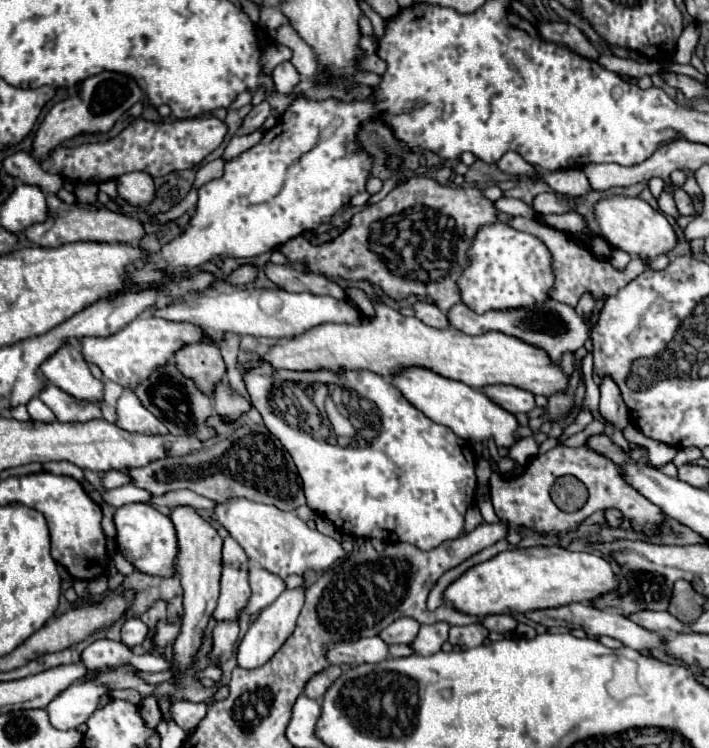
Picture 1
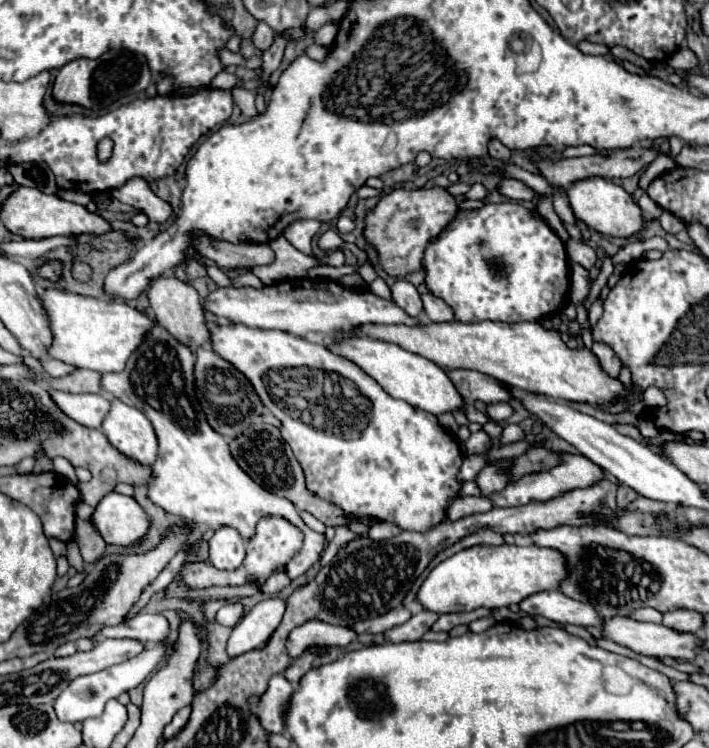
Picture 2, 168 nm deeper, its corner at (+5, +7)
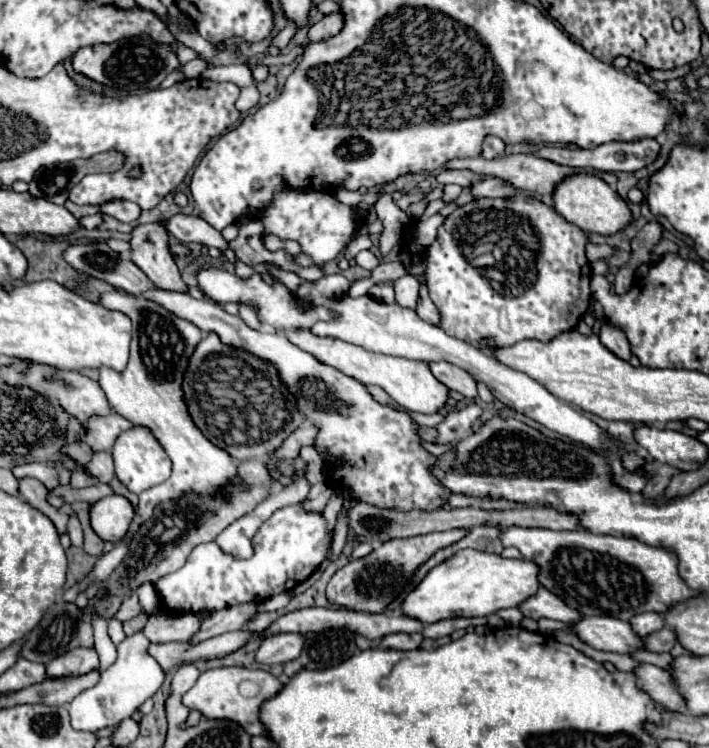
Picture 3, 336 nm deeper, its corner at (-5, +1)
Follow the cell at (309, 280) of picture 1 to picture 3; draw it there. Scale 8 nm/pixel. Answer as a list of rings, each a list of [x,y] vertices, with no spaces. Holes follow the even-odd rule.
[[[172,215],[164,219],[164,227],[170,235],[180,239],[182,243],[200,243],[206,247],[218,247],[218,249],[230,249],[228,241],[222,237],[220,231],[210,227],[202,217],[198,215]]]

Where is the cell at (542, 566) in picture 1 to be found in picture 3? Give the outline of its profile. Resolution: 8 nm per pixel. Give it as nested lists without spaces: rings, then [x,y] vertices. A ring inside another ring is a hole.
[[[466,549],[434,567],[424,581],[410,591],[402,609],[406,615],[420,619],[424,625],[452,617],[486,617],[500,609],[518,607],[534,595],[538,587],[538,565],[534,561],[504,559],[502,555]]]

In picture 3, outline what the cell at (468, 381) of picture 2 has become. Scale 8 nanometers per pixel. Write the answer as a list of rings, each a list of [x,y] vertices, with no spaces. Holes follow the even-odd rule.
[[[430,363],[430,369],[438,381],[448,385],[452,391],[462,393],[466,399],[478,399],[476,381],[460,367],[454,367],[450,363]]]

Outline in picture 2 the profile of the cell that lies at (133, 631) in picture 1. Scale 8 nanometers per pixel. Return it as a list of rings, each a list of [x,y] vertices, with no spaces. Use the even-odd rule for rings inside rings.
[[[138,613],[134,619],[126,619],[124,623],[108,629],[100,629],[96,639],[104,637],[130,637],[140,639],[144,643],[158,643],[166,639],[170,633],[170,623],[160,613]]]

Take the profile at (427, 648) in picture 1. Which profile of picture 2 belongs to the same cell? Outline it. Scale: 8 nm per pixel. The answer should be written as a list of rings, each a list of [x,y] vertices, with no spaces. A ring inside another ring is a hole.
[[[422,611],[412,615],[404,625],[398,625],[396,629],[388,629],[388,633],[384,633],[386,641],[392,643],[402,643],[402,641],[420,641],[422,635],[432,627],[432,623],[438,619],[436,613],[432,611]]]

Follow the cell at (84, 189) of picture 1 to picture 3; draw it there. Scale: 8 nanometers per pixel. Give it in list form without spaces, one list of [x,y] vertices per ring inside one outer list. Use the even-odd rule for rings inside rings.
[[[68,201],[64,207],[66,207],[70,213],[74,213],[78,219],[80,219],[80,217],[86,217],[86,215],[94,215],[94,213],[100,211],[98,205],[76,205],[76,203],[72,203],[72,201]]]

